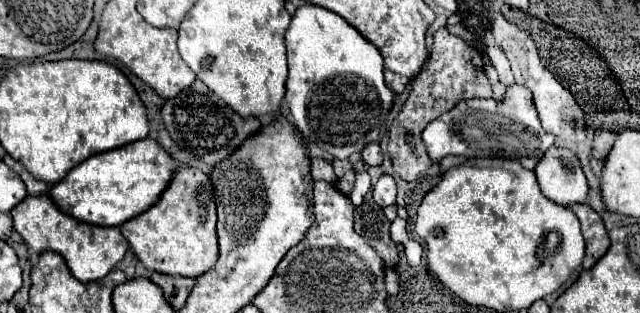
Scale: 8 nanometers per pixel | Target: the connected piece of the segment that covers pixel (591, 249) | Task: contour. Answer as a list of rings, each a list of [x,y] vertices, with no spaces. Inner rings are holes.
[[[582,203],[580,205],[572,205],[570,209],[580,219],[582,235],[584,235],[584,241],[586,241],[586,257],[584,257],[582,267],[590,269],[608,251],[610,239],[608,239],[608,233],[604,229],[604,223],[602,223],[600,215],[596,211],[592,211],[586,203],[584,205]]]

